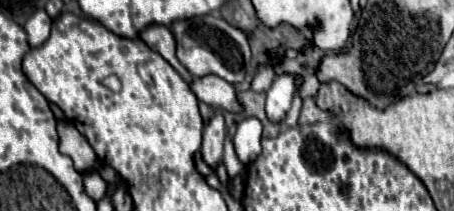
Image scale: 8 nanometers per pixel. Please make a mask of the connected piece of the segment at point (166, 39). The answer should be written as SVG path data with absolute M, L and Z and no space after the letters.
M149 25L140 33L140 38L154 51L159 51L185 79L189 79L191 75L179 65L179 61L175 59L175 39L168 27L163 25Z

